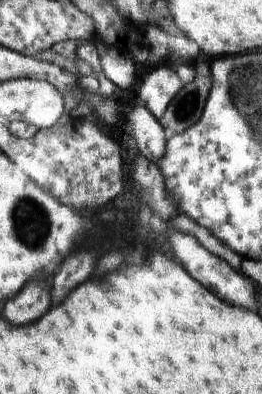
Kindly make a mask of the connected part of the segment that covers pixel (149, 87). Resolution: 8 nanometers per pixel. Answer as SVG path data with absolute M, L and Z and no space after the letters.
M173 63L160 68L152 67L151 72L143 78L143 84L138 91L142 104L162 125L162 115L182 88L182 81L178 79L174 66Z

